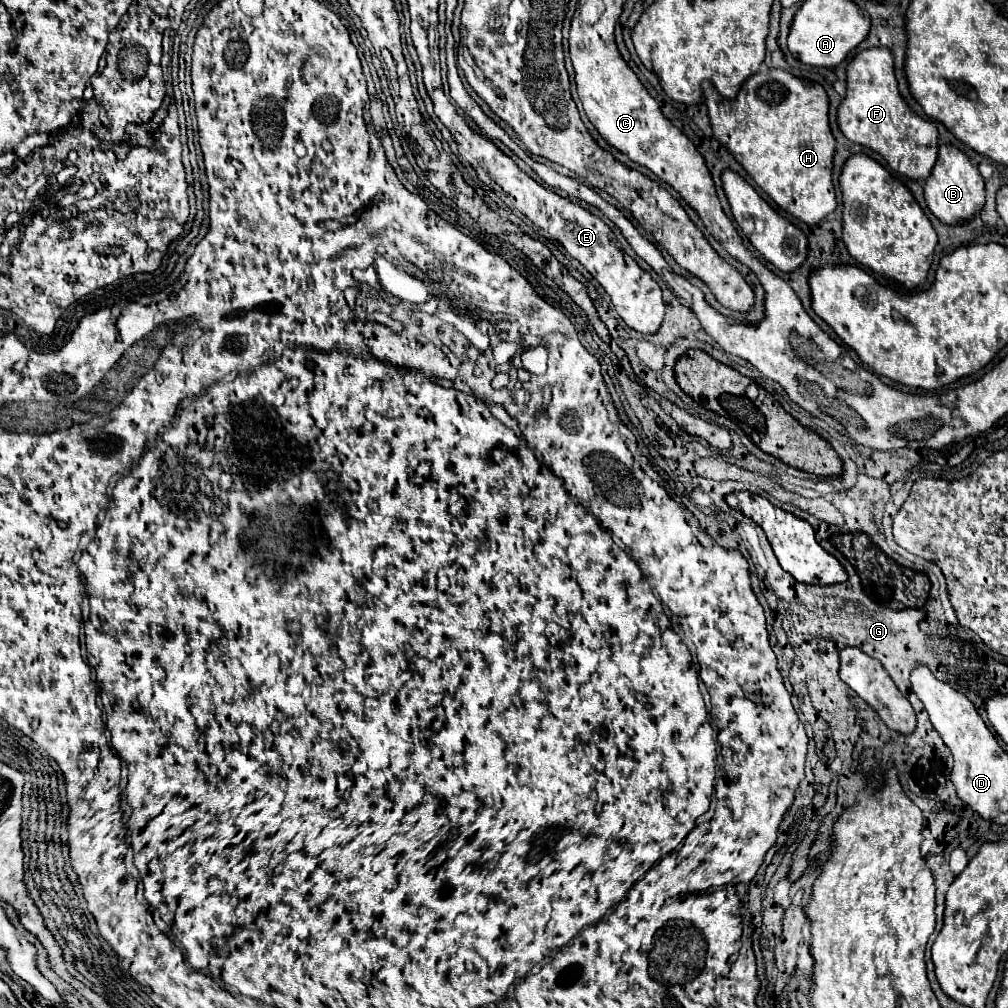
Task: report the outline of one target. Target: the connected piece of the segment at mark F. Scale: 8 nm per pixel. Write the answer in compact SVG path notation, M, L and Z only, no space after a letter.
M875 47L861 51L847 65L847 95L839 105L837 123L841 133L885 157L889 167L909 179L927 179L935 159L939 133L931 121L921 119L903 101L895 79L895 57L891 49Z

